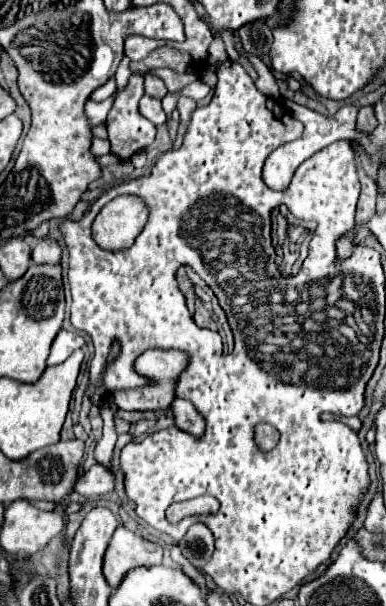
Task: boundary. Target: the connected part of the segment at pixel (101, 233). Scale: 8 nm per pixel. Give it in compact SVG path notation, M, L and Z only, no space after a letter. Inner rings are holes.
M136 196L113 199L97 214L93 222L93 238L105 250L127 250L147 220L145 203Z

